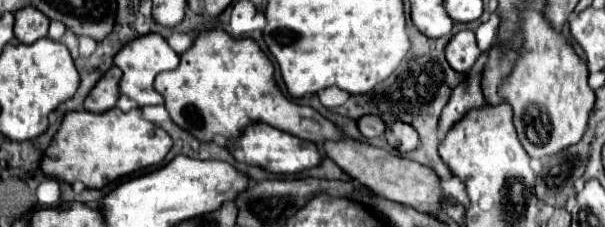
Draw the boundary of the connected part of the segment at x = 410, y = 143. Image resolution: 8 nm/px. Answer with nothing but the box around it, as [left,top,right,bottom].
[386,121,420,153]

